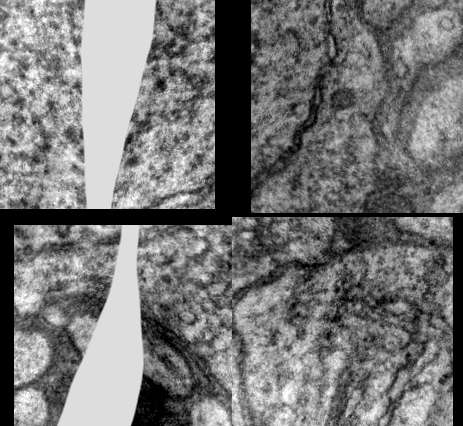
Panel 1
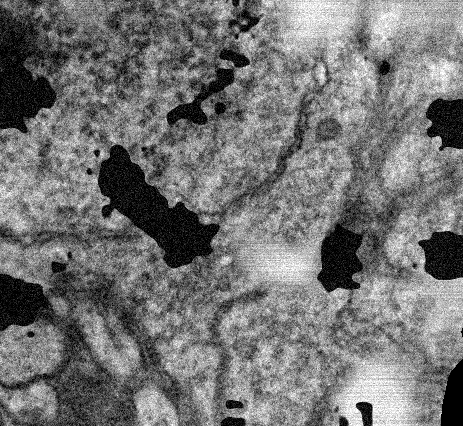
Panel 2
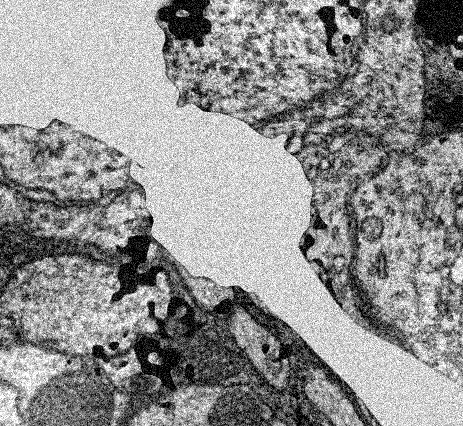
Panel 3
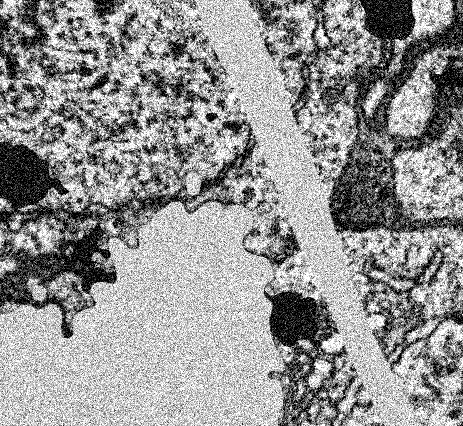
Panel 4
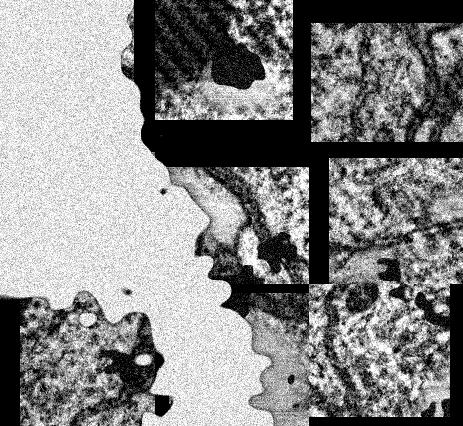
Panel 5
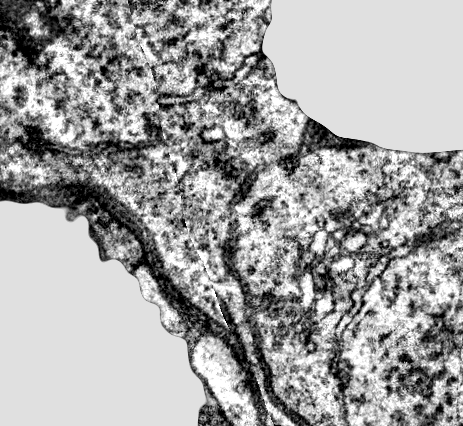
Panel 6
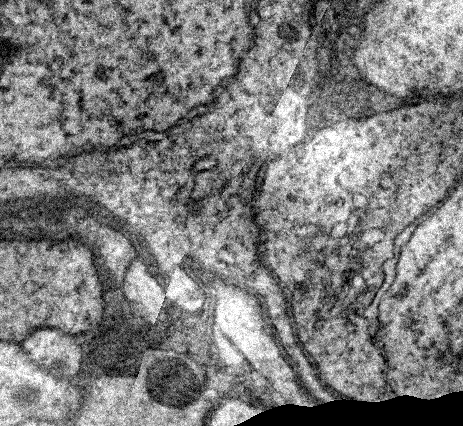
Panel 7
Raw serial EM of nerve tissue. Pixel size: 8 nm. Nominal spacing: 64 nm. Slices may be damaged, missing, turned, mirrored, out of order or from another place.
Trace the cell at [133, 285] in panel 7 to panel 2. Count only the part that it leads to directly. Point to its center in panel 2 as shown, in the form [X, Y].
[158, 418]

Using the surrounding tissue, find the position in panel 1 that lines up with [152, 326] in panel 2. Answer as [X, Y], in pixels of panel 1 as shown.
[189, 330]

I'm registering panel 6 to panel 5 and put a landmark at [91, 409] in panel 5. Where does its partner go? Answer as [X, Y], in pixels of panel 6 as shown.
[269, 166]

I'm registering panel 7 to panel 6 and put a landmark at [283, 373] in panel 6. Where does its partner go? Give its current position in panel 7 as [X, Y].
[327, 358]

